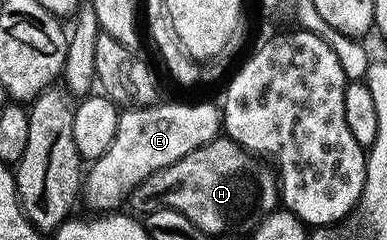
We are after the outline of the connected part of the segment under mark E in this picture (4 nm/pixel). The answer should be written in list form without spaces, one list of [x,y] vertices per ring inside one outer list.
[[[164,102],[121,110],[119,128],[111,148],[88,167],[83,178],[83,202],[93,212],[113,212],[126,201],[132,190],[147,176],[175,164],[187,152],[195,152],[203,144],[222,133],[221,112],[209,102]]]

